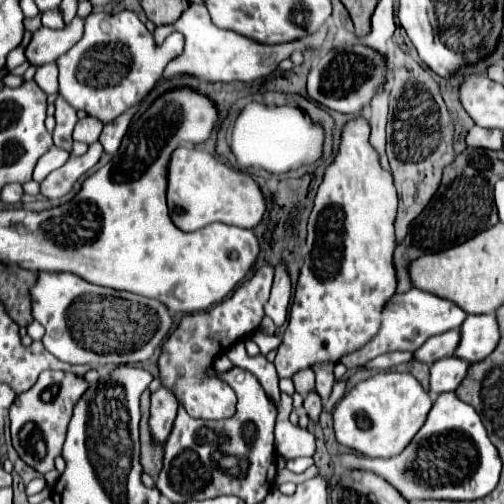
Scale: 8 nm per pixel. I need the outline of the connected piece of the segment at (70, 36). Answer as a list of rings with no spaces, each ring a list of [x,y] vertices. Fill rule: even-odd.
[[[74,17],[74,21],[60,31],[40,27],[32,35],[32,41],[26,47],[28,63],[34,67],[40,67],[40,65],[56,61],[64,51],[68,51],[82,37],[84,22],[84,19]]]

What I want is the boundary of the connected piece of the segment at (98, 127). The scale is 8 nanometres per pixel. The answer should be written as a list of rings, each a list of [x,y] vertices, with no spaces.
[[[86,115],[84,119],[80,119],[76,123],[76,129],[74,129],[74,141],[84,141],[84,143],[94,143],[98,141],[100,137],[100,131],[102,131],[102,123],[98,123],[94,117]]]

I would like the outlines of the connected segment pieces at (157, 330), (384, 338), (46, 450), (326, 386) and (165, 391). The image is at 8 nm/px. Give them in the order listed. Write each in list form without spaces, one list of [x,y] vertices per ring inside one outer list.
[[[38,273],[38,283],[32,287],[32,315],[46,327],[44,347],[66,363],[140,363],[154,355],[174,327],[162,301],[100,287],[72,273]]]
[[[410,289],[404,295],[394,295],[392,297],[392,301],[382,311],[382,327],[380,327],[378,335],[364,349],[360,349],[360,351],[356,351],[352,355],[346,355],[342,359],[342,363],[348,369],[352,369],[352,367],[358,367],[358,365],[364,365],[366,361],[370,361],[370,359],[374,359],[374,357],[378,357],[382,353],[388,353],[388,351],[416,351],[430,337],[440,335],[440,333],[450,331],[450,329],[462,327],[466,317],[468,315],[456,303],[452,303],[448,299],[442,299],[438,295],[434,297],[428,291]]]
[[[44,371],[40,373],[36,385],[26,393],[18,395],[10,407],[10,431],[12,445],[18,451],[20,459],[46,475],[54,469],[54,459],[62,453],[62,445],[66,439],[66,427],[70,423],[72,409],[76,401],[86,393],[88,381],[84,377],[64,373],[64,371]]]
[[[320,363],[320,365],[314,365],[314,373],[316,373],[316,391],[318,395],[326,401],[332,393],[332,387],[334,387],[334,375],[332,375],[332,363]]]
[[[160,387],[158,391],[152,393],[152,407],[150,407],[150,427],[152,427],[152,437],[158,441],[166,441],[172,423],[176,419],[178,411],[178,399],[172,389]]]

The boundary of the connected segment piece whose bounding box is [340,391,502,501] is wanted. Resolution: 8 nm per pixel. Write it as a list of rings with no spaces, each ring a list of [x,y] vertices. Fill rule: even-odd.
[[[456,393],[438,395],[426,423],[410,445],[396,457],[370,459],[358,455],[340,455],[344,469],[358,467],[360,471],[372,471],[398,489],[404,499],[450,499],[450,501],[474,501],[488,495],[500,477],[502,461],[496,447],[490,443],[486,429],[468,403],[460,401]]]

